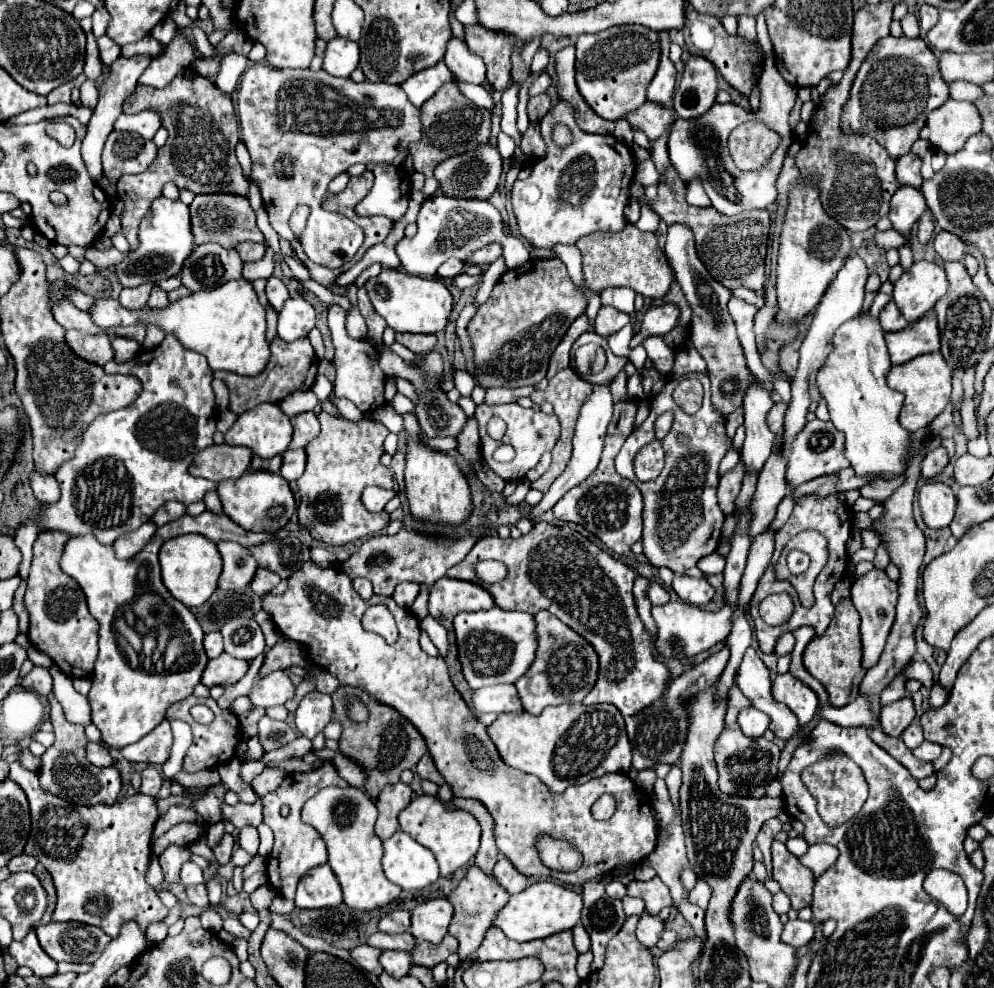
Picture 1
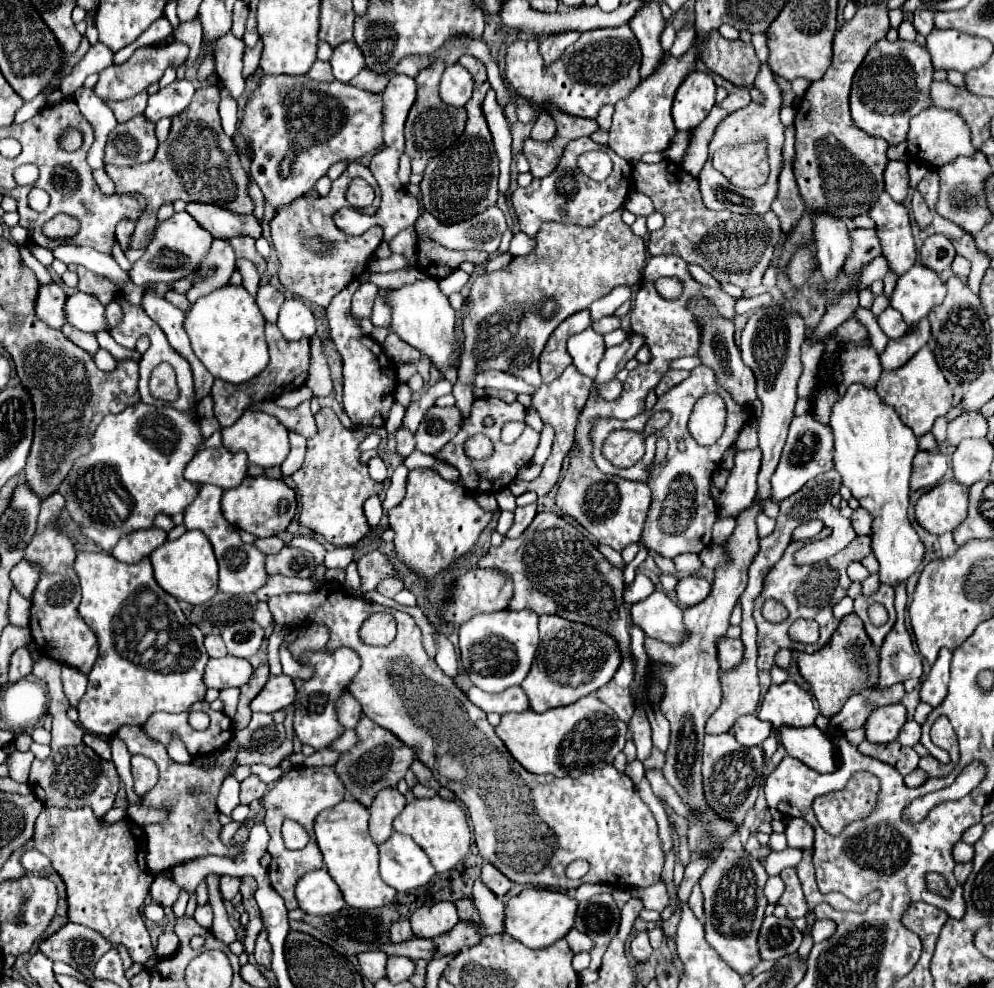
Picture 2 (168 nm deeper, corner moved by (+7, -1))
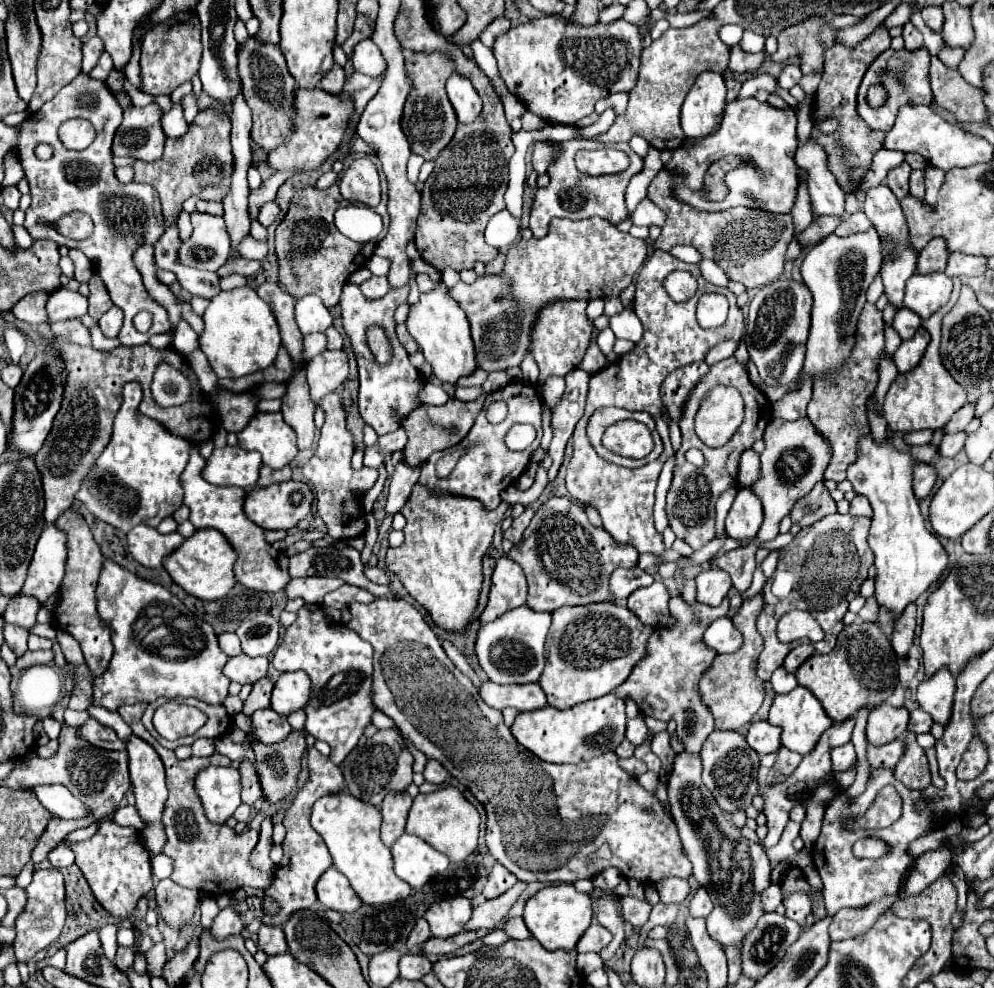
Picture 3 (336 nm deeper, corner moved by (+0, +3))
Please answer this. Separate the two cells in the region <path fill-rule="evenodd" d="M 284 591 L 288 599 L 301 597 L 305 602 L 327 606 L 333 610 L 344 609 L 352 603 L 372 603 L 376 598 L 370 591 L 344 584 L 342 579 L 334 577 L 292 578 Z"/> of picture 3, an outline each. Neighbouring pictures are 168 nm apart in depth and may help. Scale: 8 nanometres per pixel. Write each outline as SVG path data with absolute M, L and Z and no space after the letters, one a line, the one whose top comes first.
M334 577L292 578L284 591L288 599L301 597L305 602L322 605L325 595L342 587L343 584L342 579Z
M343 584L335 591L331 591L325 595L322 600L322 606L327 606L333 610L344 609L352 603L368 604L375 601L374 595L370 591L362 590L349 584Z

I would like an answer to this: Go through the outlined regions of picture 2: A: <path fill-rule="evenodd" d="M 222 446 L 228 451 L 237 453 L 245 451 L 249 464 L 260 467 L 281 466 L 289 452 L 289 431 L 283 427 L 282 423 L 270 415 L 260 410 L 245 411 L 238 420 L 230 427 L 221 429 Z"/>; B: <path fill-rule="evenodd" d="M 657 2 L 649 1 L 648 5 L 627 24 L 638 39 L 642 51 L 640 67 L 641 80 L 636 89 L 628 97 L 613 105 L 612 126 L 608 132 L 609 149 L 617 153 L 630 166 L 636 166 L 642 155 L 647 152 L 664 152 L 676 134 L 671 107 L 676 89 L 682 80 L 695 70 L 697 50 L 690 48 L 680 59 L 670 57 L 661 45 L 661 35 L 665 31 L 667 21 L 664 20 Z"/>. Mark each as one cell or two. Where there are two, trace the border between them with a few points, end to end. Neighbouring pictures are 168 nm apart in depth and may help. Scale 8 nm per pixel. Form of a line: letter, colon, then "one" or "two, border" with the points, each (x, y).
A: one
B: two, border (665, 52), (660, 66), (648, 78), (641, 80)

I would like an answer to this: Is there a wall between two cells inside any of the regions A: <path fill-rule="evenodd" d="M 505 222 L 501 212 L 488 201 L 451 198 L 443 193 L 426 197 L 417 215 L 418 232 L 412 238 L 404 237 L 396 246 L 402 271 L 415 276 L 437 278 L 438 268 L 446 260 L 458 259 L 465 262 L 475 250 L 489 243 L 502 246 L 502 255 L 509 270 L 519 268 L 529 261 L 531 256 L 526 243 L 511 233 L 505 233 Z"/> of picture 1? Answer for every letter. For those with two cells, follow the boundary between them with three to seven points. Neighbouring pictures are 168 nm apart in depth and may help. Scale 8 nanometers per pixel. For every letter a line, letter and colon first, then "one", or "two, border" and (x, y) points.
A: one

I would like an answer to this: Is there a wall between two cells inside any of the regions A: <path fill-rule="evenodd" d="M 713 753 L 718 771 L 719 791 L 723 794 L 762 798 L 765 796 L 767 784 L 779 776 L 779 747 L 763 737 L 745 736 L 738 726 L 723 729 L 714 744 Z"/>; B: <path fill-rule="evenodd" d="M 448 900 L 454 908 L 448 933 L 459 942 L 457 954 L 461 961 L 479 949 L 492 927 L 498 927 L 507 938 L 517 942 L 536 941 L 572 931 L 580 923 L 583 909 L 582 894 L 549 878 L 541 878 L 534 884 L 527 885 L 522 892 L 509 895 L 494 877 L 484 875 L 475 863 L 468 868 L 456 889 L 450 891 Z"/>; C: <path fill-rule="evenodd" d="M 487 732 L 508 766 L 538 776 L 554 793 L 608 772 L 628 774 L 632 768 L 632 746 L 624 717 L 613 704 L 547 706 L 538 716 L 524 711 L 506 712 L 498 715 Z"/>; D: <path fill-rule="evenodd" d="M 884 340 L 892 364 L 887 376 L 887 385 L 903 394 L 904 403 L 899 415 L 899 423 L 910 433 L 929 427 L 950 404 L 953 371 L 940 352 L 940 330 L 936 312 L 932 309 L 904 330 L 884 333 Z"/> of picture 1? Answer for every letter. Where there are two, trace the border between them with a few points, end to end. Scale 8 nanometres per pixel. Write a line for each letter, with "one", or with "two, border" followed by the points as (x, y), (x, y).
A: one
B: two, border (510, 895), (493, 920), (494, 926)
C: one
D: two, border (939, 351), (922, 353), (909, 361), (892, 366)

